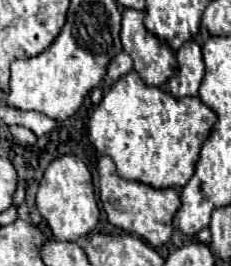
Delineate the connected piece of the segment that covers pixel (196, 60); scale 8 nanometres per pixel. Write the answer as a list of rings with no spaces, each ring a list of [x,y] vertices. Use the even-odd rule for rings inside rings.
[[[194,40],[184,42],[178,50],[178,62],[180,62],[180,74],[168,81],[169,92],[176,98],[198,96],[198,88],[204,78],[204,60],[200,46]]]

